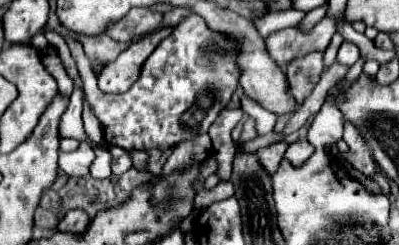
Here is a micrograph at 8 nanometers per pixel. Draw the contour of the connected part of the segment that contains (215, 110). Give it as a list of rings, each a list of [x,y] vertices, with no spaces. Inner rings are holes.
[[[185,17],[147,57],[133,87],[121,95],[109,95],[97,87],[93,65],[83,53],[81,41],[73,37],[65,37],[65,41],[75,59],[79,77],[83,77],[85,99],[105,131],[105,143],[119,145],[127,151],[171,149],[181,141],[207,133],[239,89],[239,41],[231,35],[211,31],[201,17]]]

